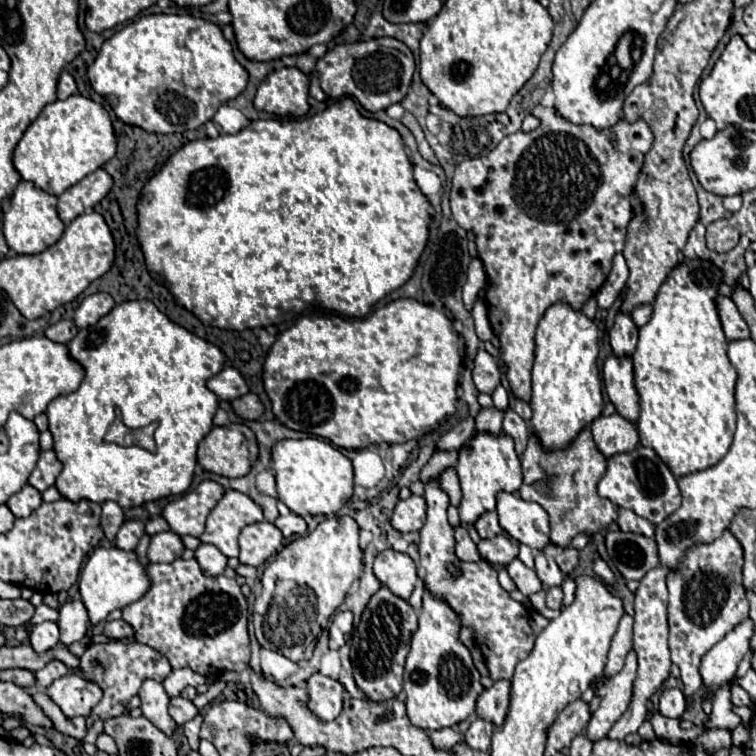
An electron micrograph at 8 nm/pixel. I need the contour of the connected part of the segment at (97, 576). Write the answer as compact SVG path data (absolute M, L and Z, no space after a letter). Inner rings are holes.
M97 547L81 575L79 575L79 593L81 593L81 601L89 613L89 631L87 637L93 637L93 627L99 625L101 621L105 621L105 617L113 611L113 609L123 609L125 605L141 599L149 589L149 579L145 575L145 565L141 561L137 561L133 551L121 551L117 547Z

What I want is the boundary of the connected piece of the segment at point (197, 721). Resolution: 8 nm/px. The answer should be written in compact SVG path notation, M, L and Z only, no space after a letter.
M197 715L195 719L191 719L191 721L187 721L183 725L185 737L187 737L191 749L197 749L199 747L199 727L201 727L201 721L203 721L203 715Z

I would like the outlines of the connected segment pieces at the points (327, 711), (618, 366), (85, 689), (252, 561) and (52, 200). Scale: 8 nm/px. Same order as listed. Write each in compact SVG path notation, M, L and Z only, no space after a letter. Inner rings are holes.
M313 673L307 679L309 701L307 707L323 721L333 721L341 713L343 705L343 685L321 673Z
M611 353L603 365L603 381L617 413L635 423L639 417L639 395L633 385L633 359L629 355L619 359Z
M69 673L53 681L53 685L47 689L47 695L61 707L67 717L87 717L93 711L95 703L99 703L99 699L103 697L103 691L99 691L97 683Z
M261 521L247 525L239 535L239 561L251 567L259 567L271 555L275 555L281 545L283 535L273 523Z
M21 181L3 213L3 235L7 245L17 255L37 255L51 247L63 235L63 229L65 225L57 215L57 197L37 189L33 183Z

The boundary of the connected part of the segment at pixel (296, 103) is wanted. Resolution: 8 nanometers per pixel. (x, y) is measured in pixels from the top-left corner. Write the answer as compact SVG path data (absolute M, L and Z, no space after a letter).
M297 67L273 71L259 85L255 109L279 117L303 117L309 111L309 79Z

